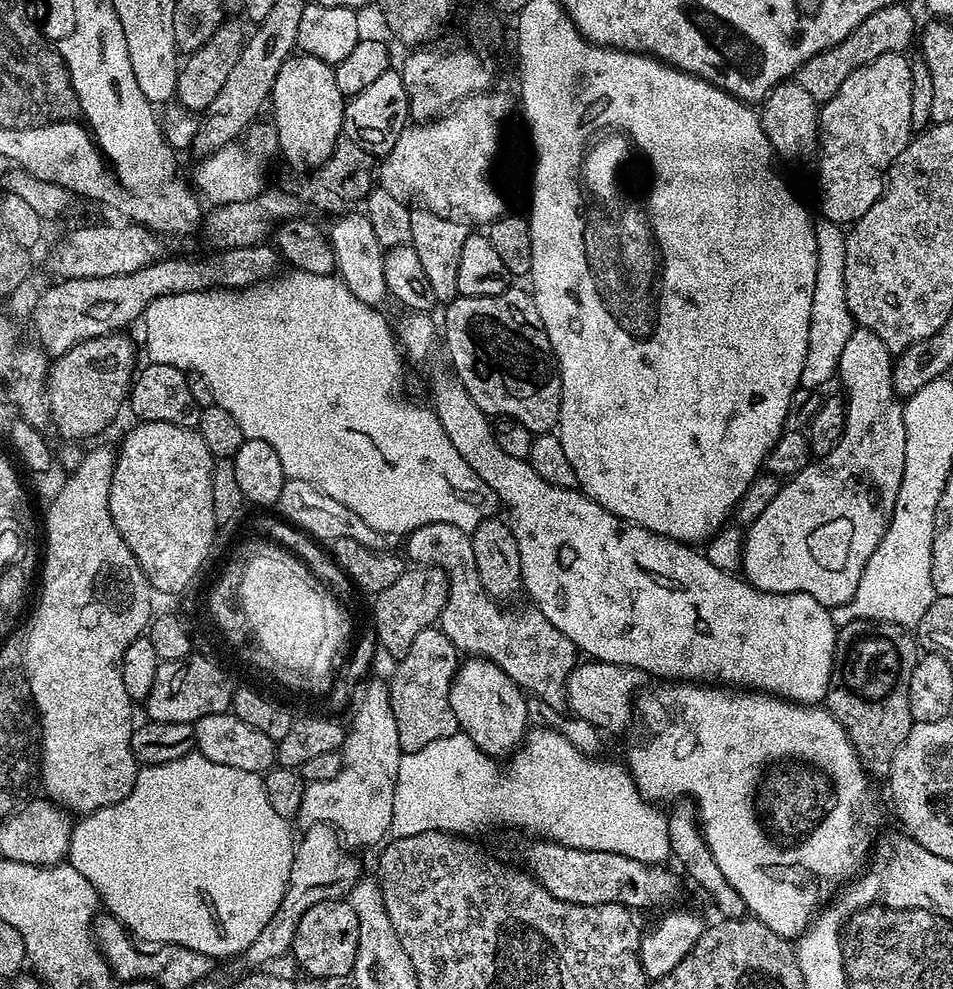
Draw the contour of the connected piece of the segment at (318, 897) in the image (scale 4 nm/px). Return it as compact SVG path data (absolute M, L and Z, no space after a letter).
M309 824L303 829L304 837L299 837L292 853L290 878L287 880L286 892L279 903L274 917L263 927L263 932L237 961L239 971L254 970L285 956L291 951L294 934L297 932L301 916L310 906L322 901L343 899L357 881L361 879L359 862L340 845L341 837L331 824Z

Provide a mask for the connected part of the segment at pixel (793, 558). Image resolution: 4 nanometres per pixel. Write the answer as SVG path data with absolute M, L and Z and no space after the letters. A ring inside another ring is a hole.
M859 326L853 327L850 339L846 342L845 349L842 350L838 381L840 380L841 386L848 392L872 393L869 396L862 397L861 400L854 401L853 404L849 403L847 405L844 414L844 433L842 438L825 456L813 459L801 472L787 477L781 483L778 494L774 497L774 502L770 502L770 506L766 506L766 510L762 510L762 514L758 514L758 518L754 518L754 522L747 525L746 531L743 533L744 553L740 559L740 568L742 569L743 579L754 585L758 590L773 592L774 594L790 594L791 592L810 594L810 598L822 602L824 607L829 610L838 607L839 604L850 602L850 598L854 598L854 590L858 590L858 582L862 582L862 570L866 570L866 562L870 562L870 554L874 554L874 550L878 550L878 542L882 542L882 534L886 534L886 530L890 526L890 518L894 514L894 502L898 498L898 486L902 486L902 474L906 466L904 405L901 397L897 396L893 391L893 363L893 353L886 346L886 342L882 342L882 338L878 338L878 334L874 334L874 330L866 330Z

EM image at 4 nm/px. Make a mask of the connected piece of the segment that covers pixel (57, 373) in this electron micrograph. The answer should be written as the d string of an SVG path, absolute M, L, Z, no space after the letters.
M123 331L110 332L107 336L99 336L98 338L90 338L86 342L78 342L73 348L61 356L55 357L51 361L48 370L48 415L50 417L51 427L56 427L56 432L64 440L88 440L91 436L96 436L116 415L120 412L120 407L125 407L126 401L130 396L130 385L134 379L134 373L137 371L138 363L136 364L136 348L132 345L132 340Z

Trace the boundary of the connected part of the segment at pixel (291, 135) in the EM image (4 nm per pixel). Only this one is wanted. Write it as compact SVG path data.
M293 54L286 62L282 62L282 70L278 70L278 78L274 78L272 95L270 97L270 112L272 108L271 123L276 125L276 137L280 143L279 155L284 155L288 164L296 168L319 169L327 162L331 152L342 137L344 131L344 105L346 98L342 90L338 90L336 69L331 64L322 62L313 56Z

